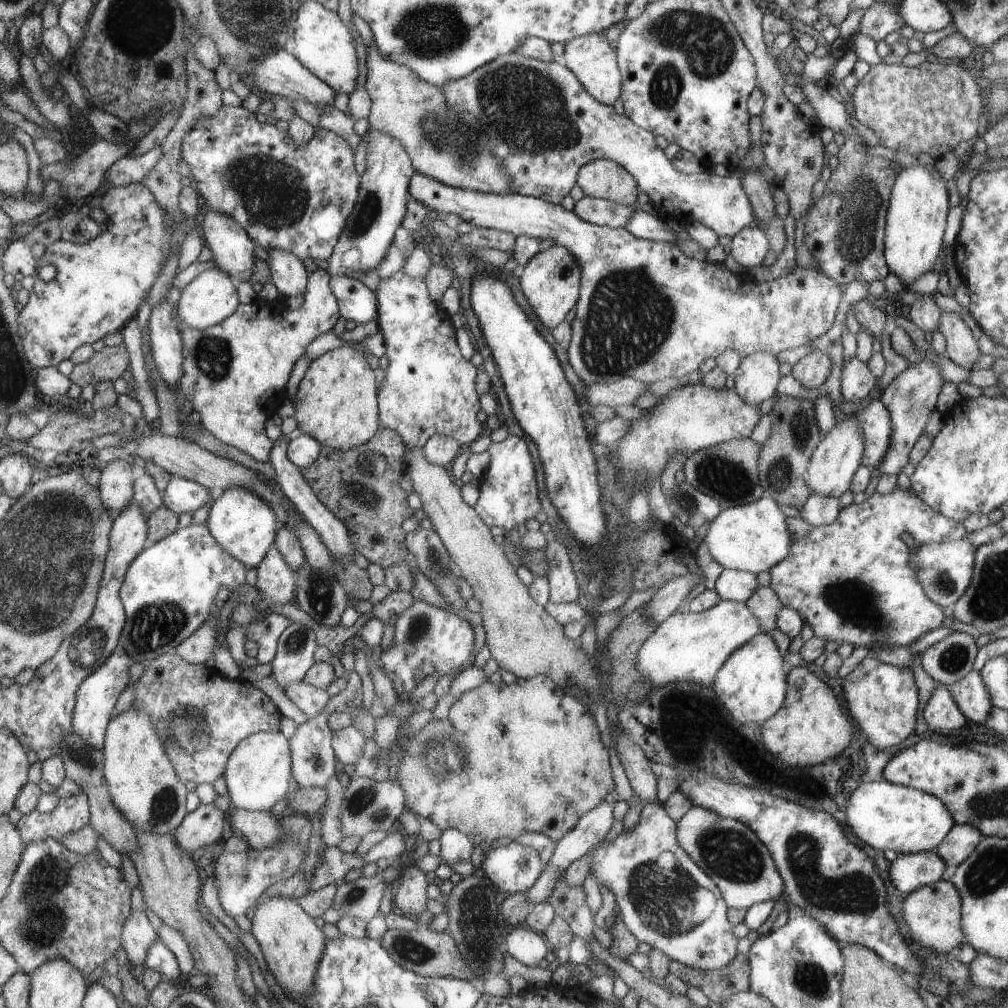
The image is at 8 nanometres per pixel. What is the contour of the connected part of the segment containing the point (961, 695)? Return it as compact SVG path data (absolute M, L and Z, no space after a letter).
M970 671L962 680L947 685L947 689L967 720L984 724L994 706L978 671Z

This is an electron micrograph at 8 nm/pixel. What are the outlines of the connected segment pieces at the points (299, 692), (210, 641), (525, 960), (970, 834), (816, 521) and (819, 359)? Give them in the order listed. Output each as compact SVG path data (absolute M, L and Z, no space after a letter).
M304 682L291 685L285 694L308 719L326 715L324 709L332 697L326 689L317 689Z
M206 620L192 636L185 638L175 648L174 653L186 662L206 664L206 660L214 654L214 646L216 646L216 632Z
M516 926L506 936L507 954L526 966L534 966L552 950L550 942L546 942L546 936L546 932L538 934L528 926Z
M955 824L934 851L948 868L958 866L976 850L982 837L983 834L972 825Z
M810 495L808 500L798 509L800 516L812 526L826 526L838 518L841 511L836 497Z
M814 349L792 366L791 375L804 388L818 388L830 376L832 360L830 355Z

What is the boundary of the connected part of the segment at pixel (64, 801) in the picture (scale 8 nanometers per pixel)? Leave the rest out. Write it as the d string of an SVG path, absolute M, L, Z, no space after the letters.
M81 791L61 798L52 812L36 810L21 817L17 830L26 845L47 839L59 842L67 834L81 831L91 820L88 796Z

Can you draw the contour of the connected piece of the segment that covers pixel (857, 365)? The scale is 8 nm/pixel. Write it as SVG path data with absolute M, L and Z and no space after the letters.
M851 357L843 362L840 388L842 396L848 402L864 400L872 392L876 380L867 363L858 358Z

